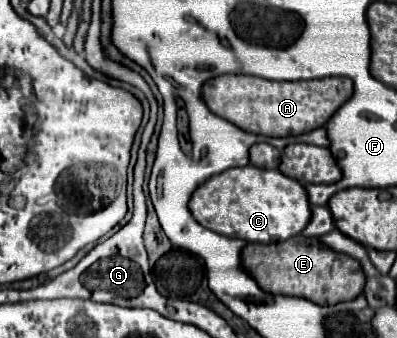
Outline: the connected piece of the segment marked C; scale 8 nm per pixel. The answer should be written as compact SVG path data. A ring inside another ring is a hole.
M255 166L231 168L211 176L193 192L189 210L193 218L207 230L229 238L263 244L289 240L301 234L311 218L307 192L297 180L281 174L279 170L265 170Z

